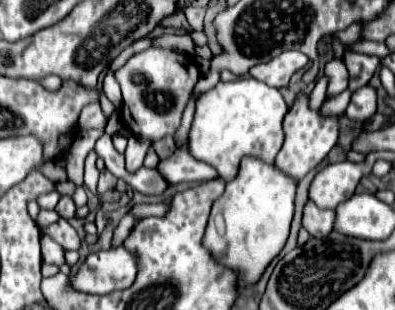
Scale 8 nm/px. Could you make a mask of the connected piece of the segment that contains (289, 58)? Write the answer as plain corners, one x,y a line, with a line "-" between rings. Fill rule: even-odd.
283,51
279,57
273,57
267,63
259,63
259,65
251,67
249,75
259,81
265,81
267,85
273,85
273,87
287,87
291,75
295,71
307,67
307,63
309,63
307,55
303,55
299,51

